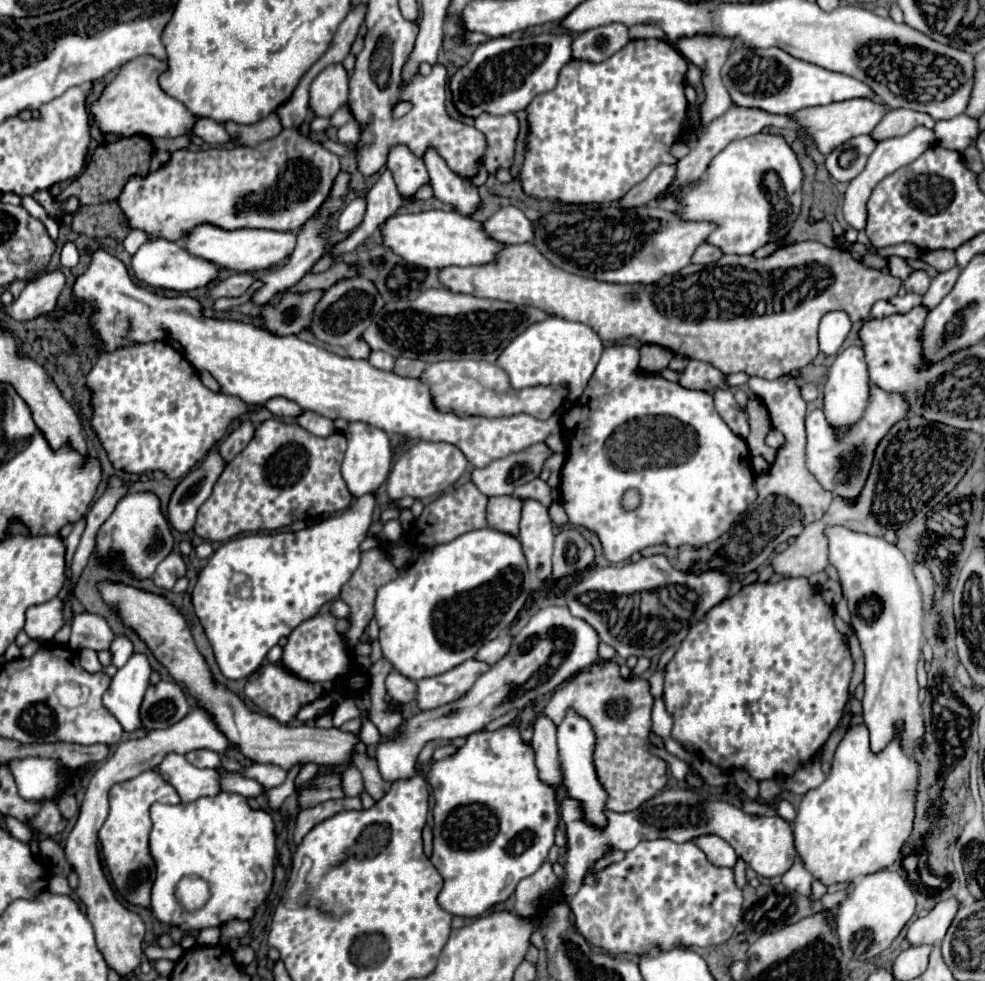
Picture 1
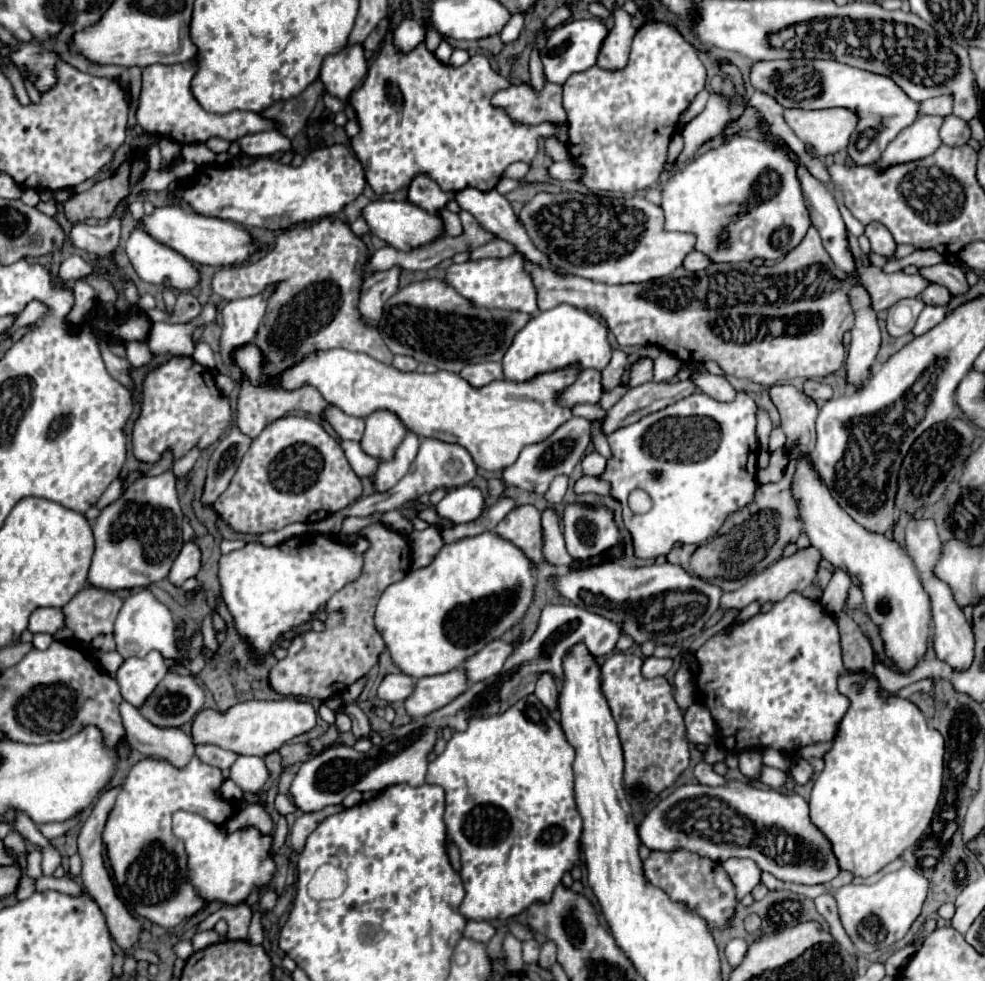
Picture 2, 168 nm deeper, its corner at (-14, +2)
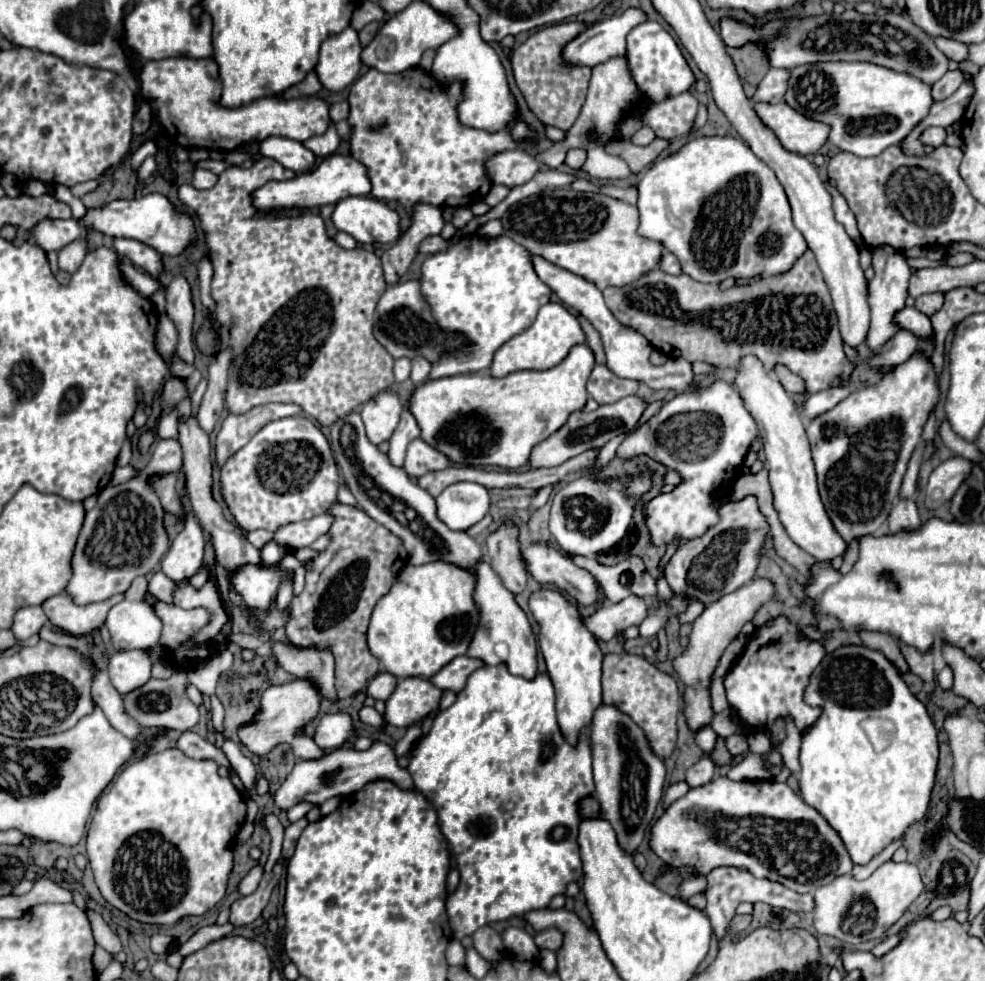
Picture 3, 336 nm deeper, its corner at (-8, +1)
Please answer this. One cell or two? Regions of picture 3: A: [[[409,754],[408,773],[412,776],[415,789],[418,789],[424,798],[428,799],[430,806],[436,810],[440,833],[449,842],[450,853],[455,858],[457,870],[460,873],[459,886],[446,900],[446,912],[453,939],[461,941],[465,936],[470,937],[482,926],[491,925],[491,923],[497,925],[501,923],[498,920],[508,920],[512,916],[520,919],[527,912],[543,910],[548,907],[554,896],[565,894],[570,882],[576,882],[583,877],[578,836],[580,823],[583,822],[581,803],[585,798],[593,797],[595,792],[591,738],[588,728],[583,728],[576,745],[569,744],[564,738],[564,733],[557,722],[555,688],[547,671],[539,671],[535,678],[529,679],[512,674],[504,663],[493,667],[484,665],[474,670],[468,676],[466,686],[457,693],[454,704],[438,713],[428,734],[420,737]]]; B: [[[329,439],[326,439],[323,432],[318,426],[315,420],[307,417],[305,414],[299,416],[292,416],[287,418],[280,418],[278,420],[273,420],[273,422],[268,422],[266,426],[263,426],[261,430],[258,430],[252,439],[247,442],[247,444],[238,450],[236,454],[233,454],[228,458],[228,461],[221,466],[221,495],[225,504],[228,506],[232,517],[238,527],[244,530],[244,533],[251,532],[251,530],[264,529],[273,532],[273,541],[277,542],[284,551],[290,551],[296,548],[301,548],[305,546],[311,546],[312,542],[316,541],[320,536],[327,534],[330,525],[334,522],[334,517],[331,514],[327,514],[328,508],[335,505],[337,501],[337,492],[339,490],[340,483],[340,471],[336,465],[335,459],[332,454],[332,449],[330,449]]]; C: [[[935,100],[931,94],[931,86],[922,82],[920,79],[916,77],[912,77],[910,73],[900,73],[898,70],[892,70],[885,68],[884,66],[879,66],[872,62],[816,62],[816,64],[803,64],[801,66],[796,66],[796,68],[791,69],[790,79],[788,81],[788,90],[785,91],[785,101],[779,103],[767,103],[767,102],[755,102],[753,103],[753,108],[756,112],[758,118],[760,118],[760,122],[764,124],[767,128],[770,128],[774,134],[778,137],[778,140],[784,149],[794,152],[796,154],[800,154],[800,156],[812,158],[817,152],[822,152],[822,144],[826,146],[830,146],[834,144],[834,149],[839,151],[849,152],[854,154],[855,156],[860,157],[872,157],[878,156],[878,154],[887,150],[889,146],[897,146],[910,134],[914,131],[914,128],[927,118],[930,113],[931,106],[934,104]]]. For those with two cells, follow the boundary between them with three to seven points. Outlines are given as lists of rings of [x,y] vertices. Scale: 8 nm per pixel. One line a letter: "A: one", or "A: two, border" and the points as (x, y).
A: one
B: two, border (326, 513), (320, 513), (307, 519), (289, 521), (281, 525), (273, 533)
C: two, border (785, 100), (797, 111), (816, 121), (821, 121), (829, 128), (827, 143)

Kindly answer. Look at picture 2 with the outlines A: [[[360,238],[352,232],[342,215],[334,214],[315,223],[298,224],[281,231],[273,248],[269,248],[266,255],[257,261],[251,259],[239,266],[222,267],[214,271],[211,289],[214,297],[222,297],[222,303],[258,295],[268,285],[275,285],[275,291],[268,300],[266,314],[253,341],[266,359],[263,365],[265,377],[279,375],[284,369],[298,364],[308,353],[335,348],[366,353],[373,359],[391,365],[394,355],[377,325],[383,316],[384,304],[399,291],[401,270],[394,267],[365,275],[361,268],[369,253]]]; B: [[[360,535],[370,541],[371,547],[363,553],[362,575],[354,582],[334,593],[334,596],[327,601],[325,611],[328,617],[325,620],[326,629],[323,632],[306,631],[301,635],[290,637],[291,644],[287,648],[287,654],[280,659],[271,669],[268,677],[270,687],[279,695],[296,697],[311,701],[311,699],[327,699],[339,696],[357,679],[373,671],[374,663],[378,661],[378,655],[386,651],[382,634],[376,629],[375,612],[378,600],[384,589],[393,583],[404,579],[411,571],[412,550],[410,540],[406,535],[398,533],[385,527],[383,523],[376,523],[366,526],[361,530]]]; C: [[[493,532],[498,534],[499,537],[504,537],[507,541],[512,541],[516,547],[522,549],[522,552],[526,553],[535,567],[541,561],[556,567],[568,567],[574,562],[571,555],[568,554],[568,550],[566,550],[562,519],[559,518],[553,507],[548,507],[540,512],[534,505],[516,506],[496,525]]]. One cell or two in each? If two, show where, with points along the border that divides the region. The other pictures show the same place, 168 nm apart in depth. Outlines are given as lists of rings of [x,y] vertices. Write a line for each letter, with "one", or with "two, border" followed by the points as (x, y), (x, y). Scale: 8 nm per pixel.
A: two, border (366, 275), (361, 282), (356, 310), (360, 318), (369, 327), (376, 328)
B: one
C: two, border (541, 512), (541, 554), (543, 560)

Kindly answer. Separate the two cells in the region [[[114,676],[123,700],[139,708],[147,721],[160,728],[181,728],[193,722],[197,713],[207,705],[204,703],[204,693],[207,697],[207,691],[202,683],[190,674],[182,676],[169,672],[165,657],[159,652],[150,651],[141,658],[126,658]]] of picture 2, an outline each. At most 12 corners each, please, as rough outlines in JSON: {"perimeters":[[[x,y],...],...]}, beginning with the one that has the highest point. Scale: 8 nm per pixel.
{"perimeters":[[[165,657],[126,658],[114,676],[140,708],[167,673]],[[169,672],[139,708],[157,727],[193,722],[207,691]]]}

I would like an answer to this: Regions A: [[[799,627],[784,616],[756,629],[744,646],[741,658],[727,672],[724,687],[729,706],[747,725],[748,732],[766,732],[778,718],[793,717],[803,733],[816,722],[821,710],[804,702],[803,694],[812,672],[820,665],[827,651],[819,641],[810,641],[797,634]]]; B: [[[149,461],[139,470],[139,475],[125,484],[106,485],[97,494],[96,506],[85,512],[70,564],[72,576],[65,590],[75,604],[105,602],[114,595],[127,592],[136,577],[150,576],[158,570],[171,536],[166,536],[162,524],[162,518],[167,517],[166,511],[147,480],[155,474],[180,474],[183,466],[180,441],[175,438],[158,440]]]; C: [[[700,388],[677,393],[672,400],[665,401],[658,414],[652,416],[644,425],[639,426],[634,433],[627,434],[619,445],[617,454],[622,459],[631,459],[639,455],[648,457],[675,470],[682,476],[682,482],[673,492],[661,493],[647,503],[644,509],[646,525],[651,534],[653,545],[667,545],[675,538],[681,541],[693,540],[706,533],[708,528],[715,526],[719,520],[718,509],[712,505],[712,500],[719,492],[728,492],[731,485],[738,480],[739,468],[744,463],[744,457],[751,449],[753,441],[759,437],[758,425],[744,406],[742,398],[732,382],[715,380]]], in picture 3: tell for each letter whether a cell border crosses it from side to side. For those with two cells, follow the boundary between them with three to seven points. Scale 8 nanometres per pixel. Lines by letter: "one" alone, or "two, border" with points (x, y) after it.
A: one
B: one
C: one

